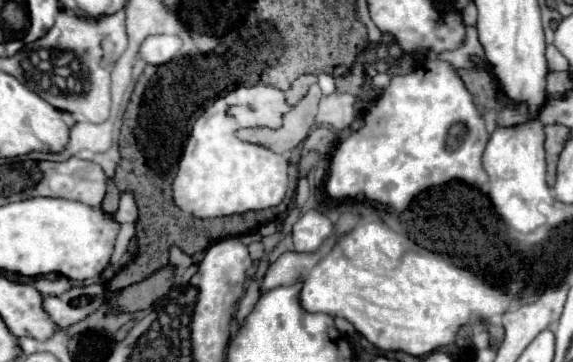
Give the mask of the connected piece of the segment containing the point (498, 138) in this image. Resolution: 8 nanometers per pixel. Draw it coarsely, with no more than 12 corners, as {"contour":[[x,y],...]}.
{"contour":[[543,125],[495,129],[489,197],[519,233],[545,225]]}

